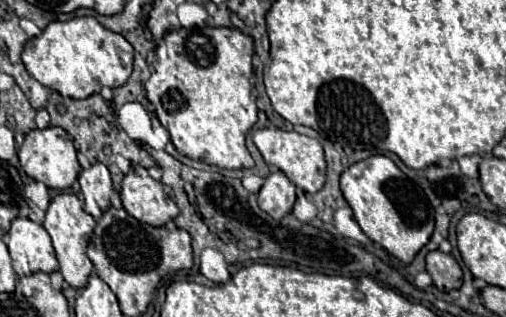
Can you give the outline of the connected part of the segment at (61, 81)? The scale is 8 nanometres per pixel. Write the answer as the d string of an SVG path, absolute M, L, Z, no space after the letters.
M84 16L70 22L50 22L40 36L26 42L22 62L40 84L78 100L98 94L104 86L124 86L132 72L134 48L124 36L106 30L94 16Z

